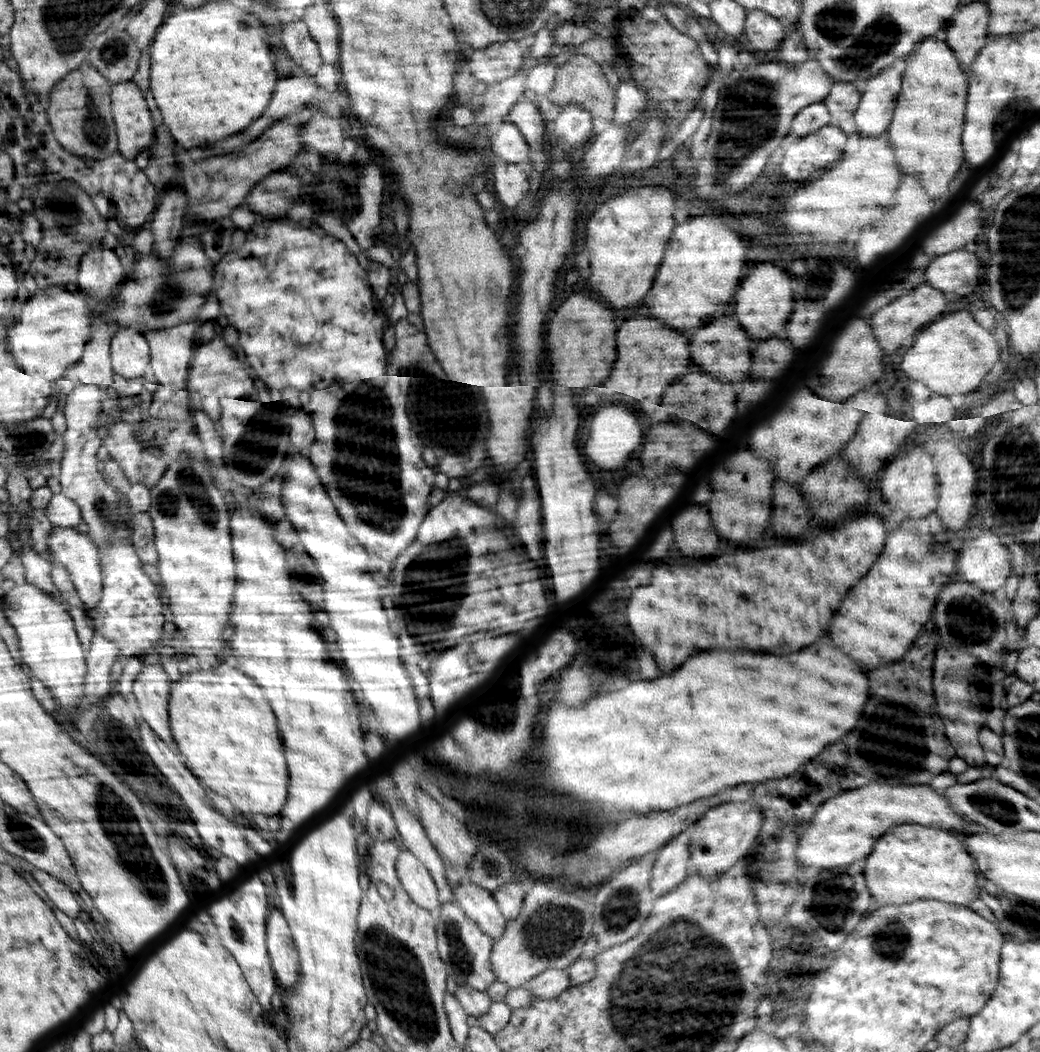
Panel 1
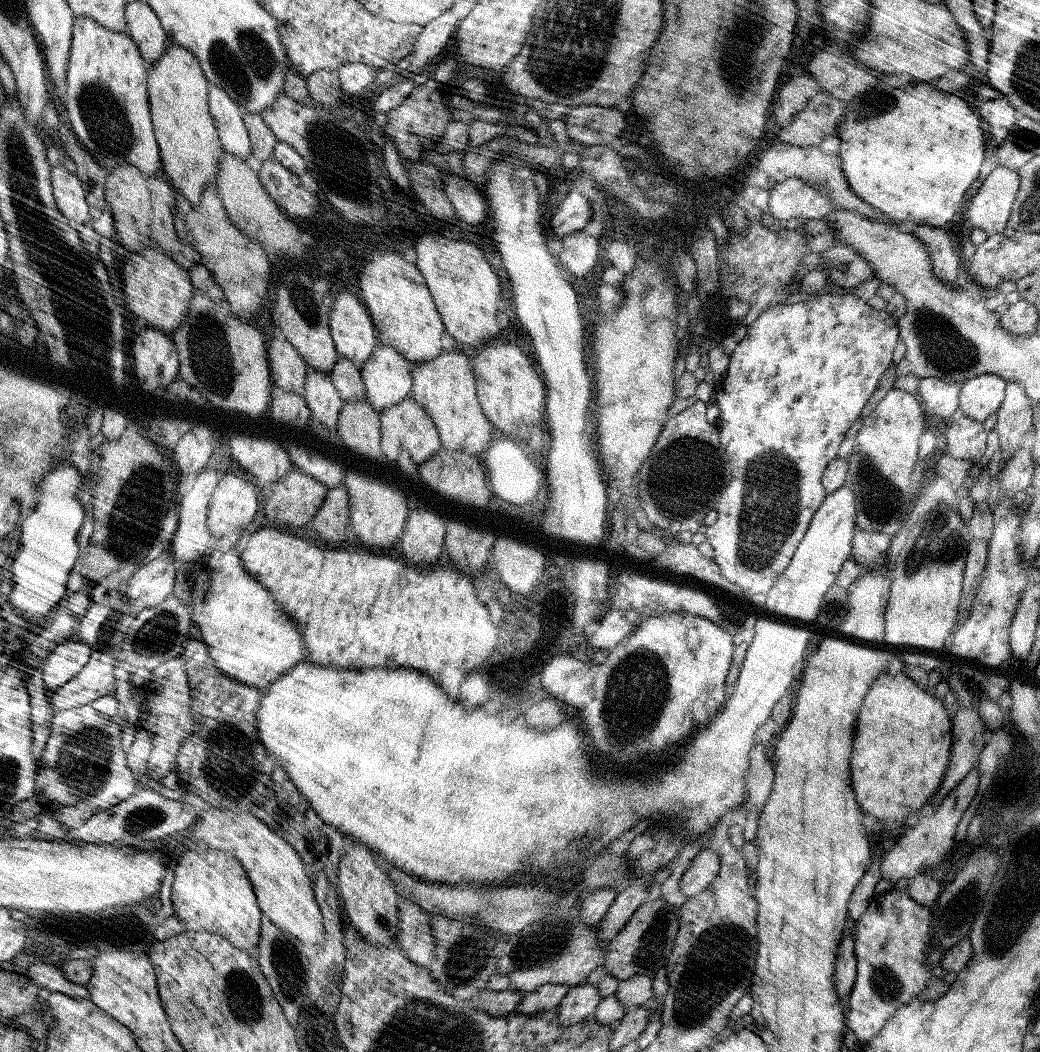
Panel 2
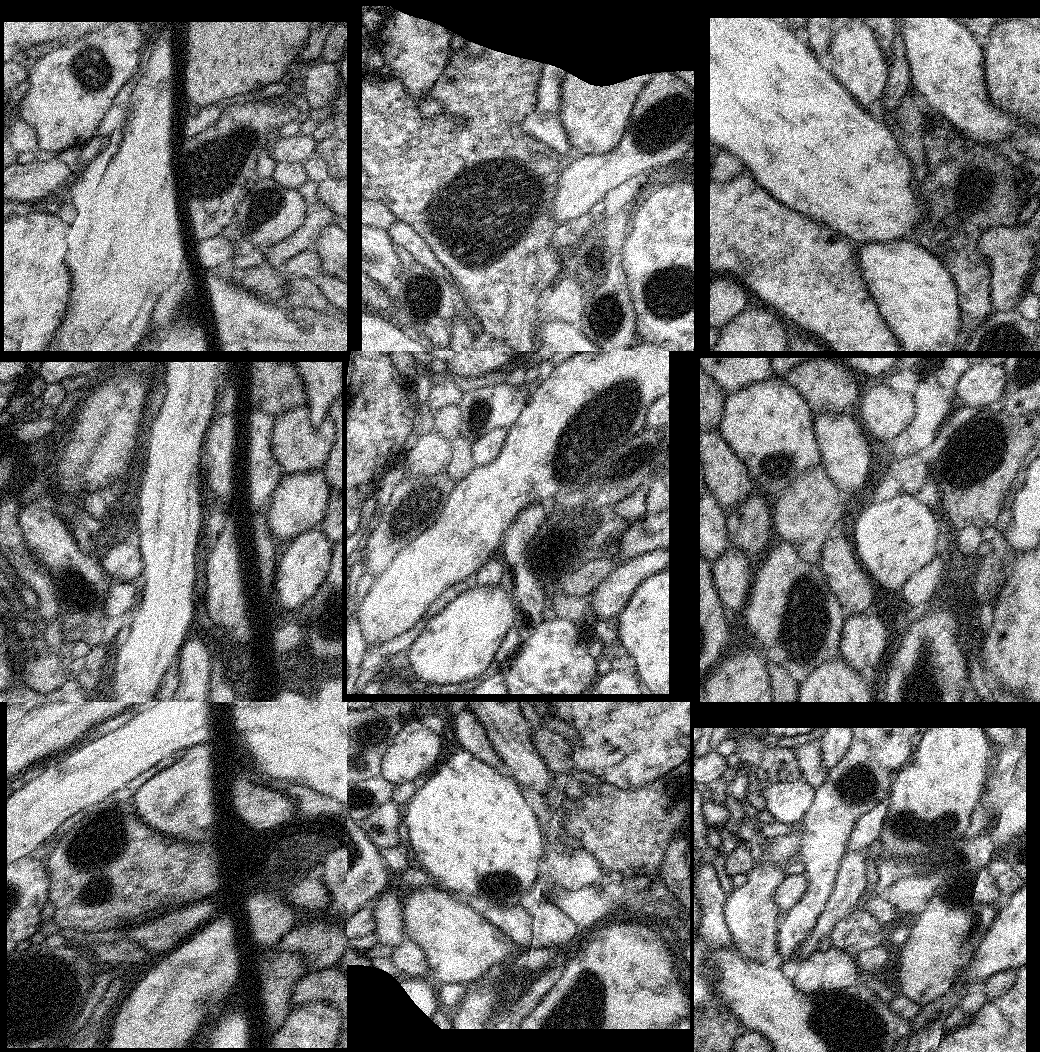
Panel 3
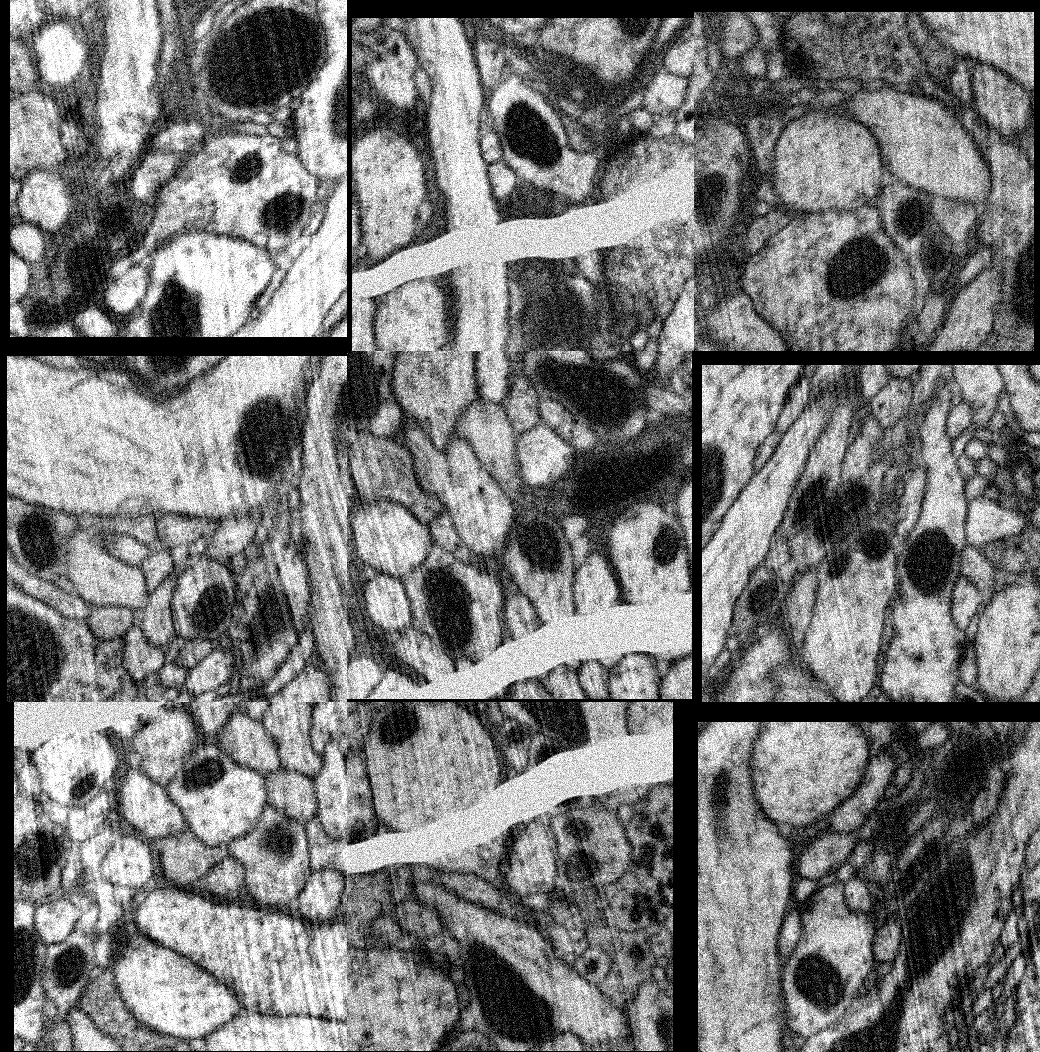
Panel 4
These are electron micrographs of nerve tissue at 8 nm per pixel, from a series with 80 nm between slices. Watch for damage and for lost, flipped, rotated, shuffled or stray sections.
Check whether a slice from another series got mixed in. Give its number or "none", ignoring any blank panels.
none

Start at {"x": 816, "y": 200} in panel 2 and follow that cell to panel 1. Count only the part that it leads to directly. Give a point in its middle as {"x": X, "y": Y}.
{"x": 321, "y": 133}

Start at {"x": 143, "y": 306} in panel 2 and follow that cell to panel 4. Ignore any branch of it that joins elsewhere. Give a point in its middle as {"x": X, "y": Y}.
{"x": 388, "y": 538}

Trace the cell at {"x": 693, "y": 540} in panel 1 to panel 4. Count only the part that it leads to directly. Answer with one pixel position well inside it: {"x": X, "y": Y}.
{"x": 318, "y": 901}

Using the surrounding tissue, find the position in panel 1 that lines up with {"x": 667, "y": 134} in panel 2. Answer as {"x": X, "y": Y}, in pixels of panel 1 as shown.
{"x": 429, "y": 71}

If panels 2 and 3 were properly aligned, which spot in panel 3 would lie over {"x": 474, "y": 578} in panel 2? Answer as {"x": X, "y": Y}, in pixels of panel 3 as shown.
{"x": 330, "y": 901}

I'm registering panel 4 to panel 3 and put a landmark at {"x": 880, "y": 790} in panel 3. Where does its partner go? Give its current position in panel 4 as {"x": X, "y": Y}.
{"x": 906, "y": 564}

